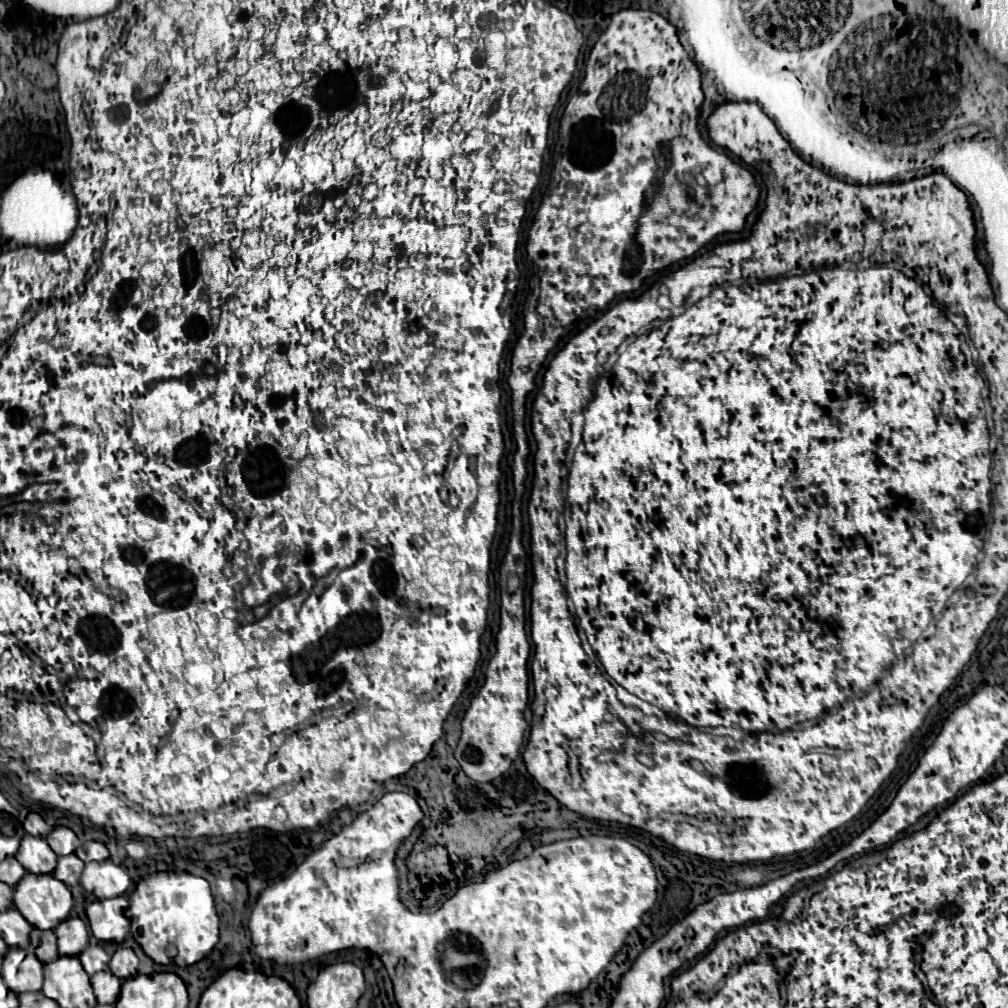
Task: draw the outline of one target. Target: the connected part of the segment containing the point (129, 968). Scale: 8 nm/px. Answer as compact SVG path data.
M118 947L116 953L110 959L110 971L120 979L134 977L136 971L138 971L138 957L134 955L132 949Z

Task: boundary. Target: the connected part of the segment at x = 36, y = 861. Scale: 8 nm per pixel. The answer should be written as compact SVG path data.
M24 835L16 859L24 865L28 873L40 875L40 873L52 873L56 869L58 855L48 847L44 837Z

